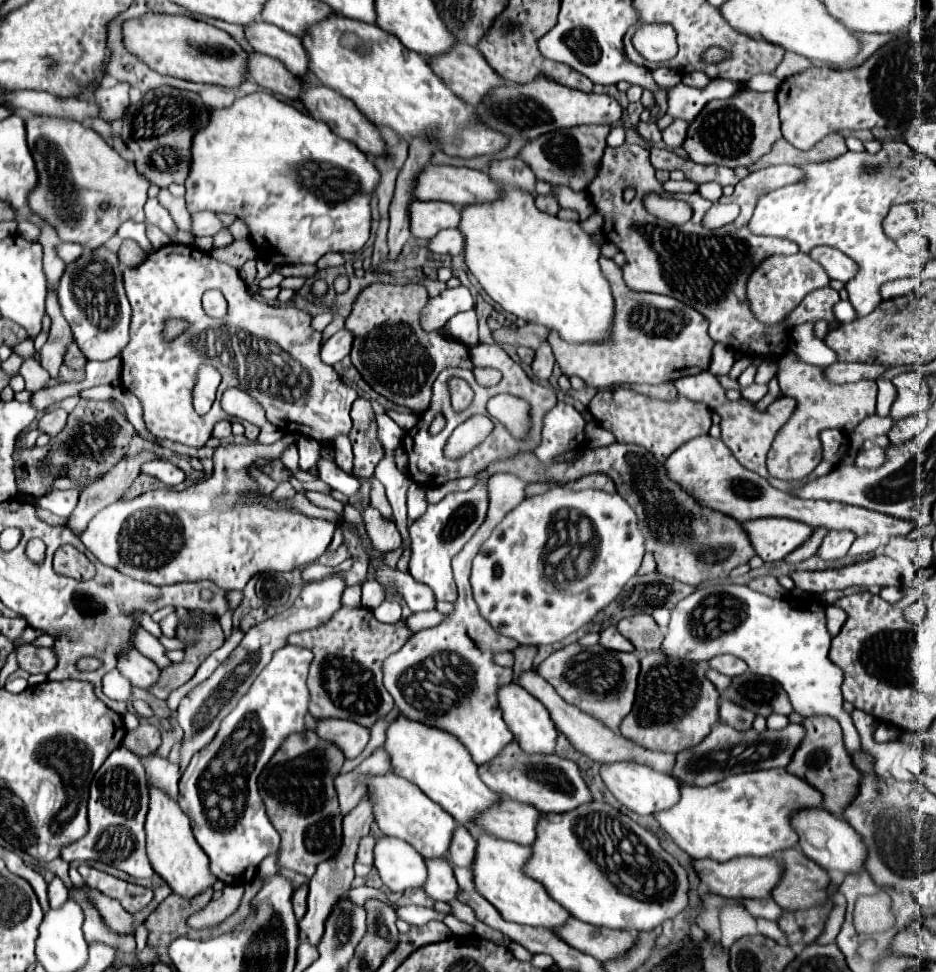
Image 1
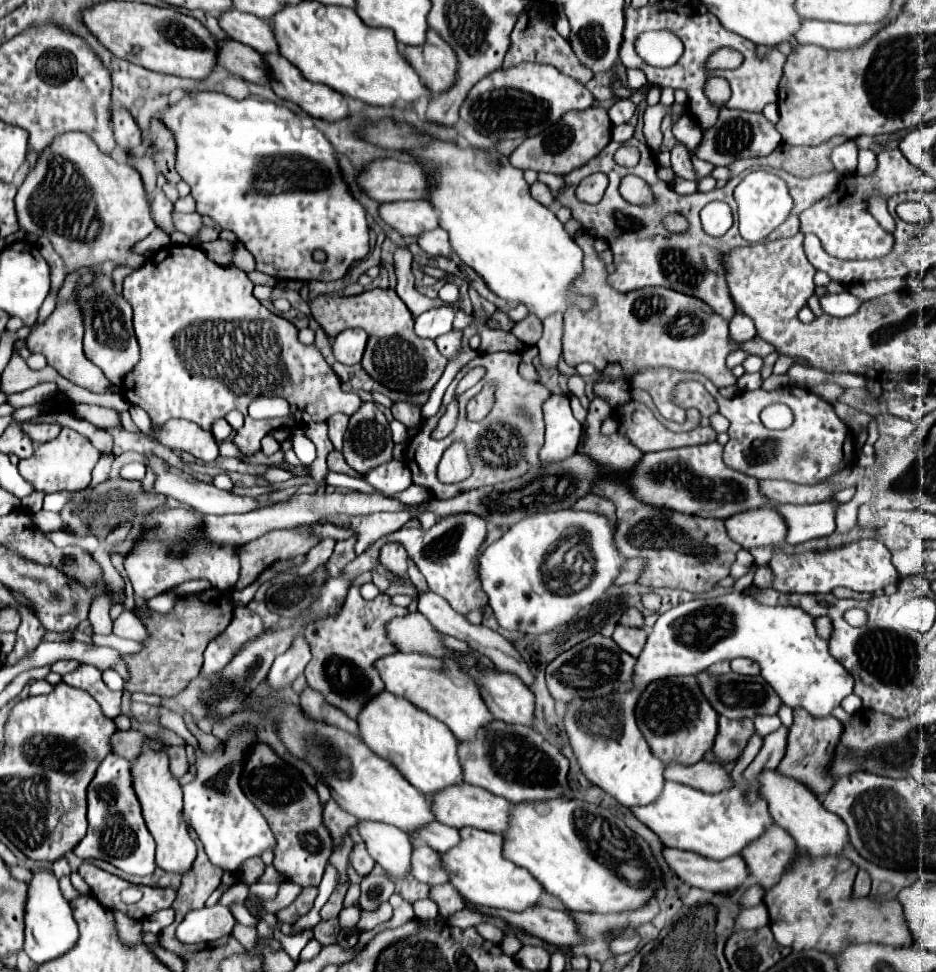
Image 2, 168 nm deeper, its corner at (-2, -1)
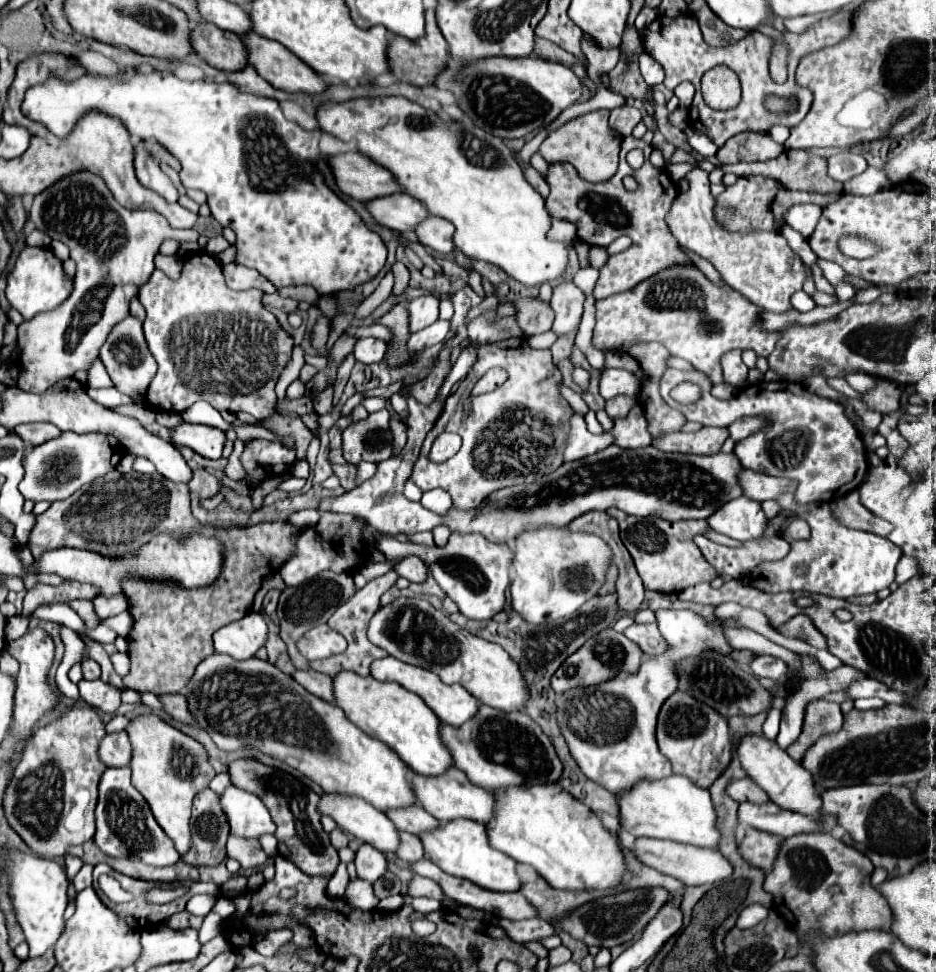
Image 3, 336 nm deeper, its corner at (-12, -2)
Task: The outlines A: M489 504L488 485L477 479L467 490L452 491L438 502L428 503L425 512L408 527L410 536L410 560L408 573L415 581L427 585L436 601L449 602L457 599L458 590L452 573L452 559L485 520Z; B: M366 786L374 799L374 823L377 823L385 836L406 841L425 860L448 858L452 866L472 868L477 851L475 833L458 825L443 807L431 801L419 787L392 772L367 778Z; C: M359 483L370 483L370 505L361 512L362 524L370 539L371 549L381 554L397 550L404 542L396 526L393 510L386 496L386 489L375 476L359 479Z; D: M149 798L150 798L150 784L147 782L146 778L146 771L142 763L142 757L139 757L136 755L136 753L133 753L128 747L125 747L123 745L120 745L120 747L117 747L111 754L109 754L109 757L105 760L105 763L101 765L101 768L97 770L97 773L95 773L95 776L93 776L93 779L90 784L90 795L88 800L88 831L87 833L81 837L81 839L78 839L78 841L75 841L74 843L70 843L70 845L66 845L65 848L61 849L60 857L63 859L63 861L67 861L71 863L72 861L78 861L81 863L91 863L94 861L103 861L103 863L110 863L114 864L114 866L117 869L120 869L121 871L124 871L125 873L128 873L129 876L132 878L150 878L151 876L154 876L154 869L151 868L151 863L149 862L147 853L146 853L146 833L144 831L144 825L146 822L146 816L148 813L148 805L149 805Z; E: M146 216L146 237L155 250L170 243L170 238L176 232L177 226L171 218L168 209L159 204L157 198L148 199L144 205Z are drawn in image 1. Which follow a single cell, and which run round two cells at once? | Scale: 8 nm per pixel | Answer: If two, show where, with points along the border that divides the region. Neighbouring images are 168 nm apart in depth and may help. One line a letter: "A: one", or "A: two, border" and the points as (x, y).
A: one
B: two, border (457, 823), (455, 832), (452, 835), (448, 857)
C: two, border (370, 505), (384, 517), (395, 522)
D: one
E: two, border (147, 225), (157, 226), (170, 237)

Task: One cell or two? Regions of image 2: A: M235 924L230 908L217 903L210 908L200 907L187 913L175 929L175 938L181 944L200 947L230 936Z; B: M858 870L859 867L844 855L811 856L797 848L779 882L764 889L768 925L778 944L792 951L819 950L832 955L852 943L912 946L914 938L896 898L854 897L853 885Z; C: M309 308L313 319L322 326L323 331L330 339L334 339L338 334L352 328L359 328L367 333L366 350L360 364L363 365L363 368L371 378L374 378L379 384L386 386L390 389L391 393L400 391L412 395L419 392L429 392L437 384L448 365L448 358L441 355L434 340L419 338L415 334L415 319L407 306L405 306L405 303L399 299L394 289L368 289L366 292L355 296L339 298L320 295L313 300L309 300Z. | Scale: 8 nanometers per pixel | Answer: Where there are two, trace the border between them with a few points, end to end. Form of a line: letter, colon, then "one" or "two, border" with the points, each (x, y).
A: one
B: one
C: one

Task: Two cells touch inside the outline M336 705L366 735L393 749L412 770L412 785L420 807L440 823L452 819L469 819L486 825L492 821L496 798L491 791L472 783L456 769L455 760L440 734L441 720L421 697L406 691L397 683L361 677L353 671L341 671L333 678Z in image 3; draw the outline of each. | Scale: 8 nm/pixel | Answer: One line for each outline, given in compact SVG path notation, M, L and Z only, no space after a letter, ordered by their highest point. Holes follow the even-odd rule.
M341 671L333 678L336 705L345 716L366 735L382 741L393 749L413 773L429 777L443 775L449 768L456 768L449 748L440 734L441 720L421 697L406 691L397 683L361 677L353 671Z
M449 768L449 771L437 777L413 773L412 785L419 806L442 824L452 819L469 819L487 826L493 819L496 805L495 795L472 783L460 769Z

